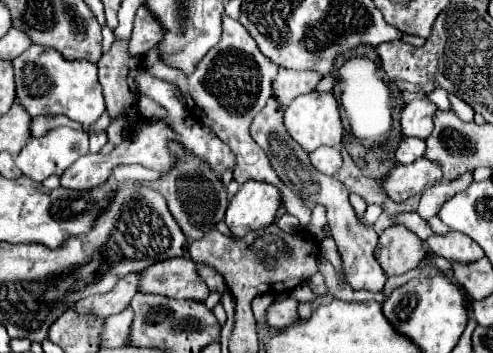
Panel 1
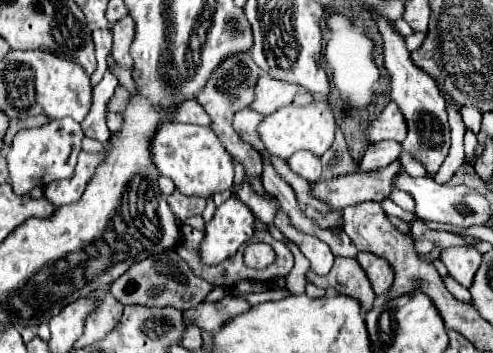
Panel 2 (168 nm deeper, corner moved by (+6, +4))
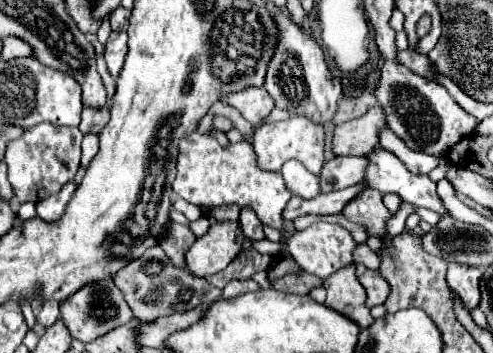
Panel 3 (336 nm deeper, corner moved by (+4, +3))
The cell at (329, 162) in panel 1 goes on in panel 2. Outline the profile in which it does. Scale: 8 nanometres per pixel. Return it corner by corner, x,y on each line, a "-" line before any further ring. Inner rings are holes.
300,150
300,152
292,154
292,156
288,158
288,162
290,162
290,168
292,168
298,176
302,176
302,178
306,178
306,180
310,180
310,182
318,182
318,180
320,180
320,174
322,174
320,156
310,154
308,150

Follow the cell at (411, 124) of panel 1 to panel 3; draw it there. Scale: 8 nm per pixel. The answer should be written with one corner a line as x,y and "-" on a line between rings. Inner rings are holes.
372,107
364,117
338,123
332,137
334,155
368,155
378,147
378,133
386,127
380,107

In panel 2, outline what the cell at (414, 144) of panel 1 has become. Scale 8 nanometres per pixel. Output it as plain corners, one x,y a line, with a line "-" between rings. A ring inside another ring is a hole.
376,142
372,144
362,162
360,162
360,170
362,172
370,172
370,170
380,170
392,162
396,162
402,154
402,144
400,142

